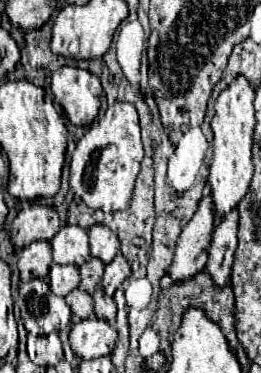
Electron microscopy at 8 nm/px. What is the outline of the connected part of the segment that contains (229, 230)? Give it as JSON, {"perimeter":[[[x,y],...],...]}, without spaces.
{"perimeter":[[[238,211],[226,215],[226,219],[216,223],[214,227],[214,237],[208,249],[208,263],[204,271],[212,277],[218,289],[230,285],[230,267],[236,251],[236,231],[238,231]]]}

